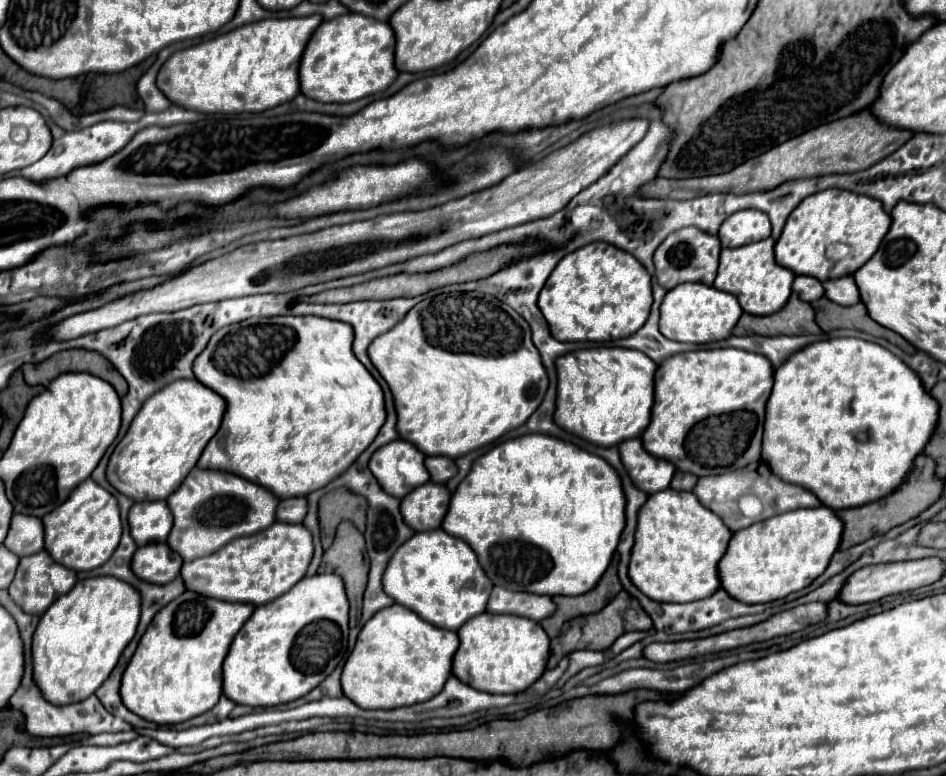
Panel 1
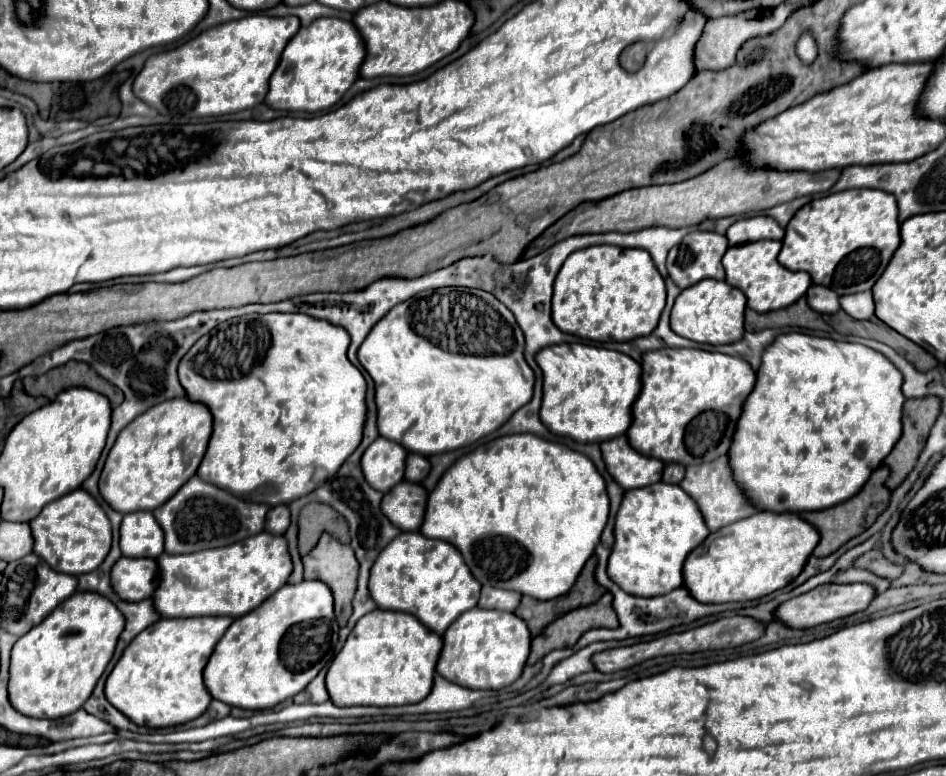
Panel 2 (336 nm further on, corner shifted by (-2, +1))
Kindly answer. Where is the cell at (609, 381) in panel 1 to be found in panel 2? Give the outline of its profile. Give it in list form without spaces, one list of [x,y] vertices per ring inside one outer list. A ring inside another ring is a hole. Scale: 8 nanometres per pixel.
[[[560,343],[540,349],[536,363],[544,375],[540,419],[548,431],[580,443],[602,443],[628,431],[632,403],[642,387],[642,369],[632,357],[586,343]]]

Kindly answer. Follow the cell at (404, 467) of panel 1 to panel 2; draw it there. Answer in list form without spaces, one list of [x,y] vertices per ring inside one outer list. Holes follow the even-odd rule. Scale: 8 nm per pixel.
[[[378,437],[362,455],[360,467],[372,489],[386,493],[404,479],[408,451],[394,441]]]

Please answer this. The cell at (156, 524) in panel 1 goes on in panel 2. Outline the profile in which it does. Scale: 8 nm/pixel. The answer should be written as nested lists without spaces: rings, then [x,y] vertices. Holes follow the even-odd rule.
[[[150,511],[128,513],[120,525],[120,551],[124,557],[152,557],[164,551],[164,533]]]

